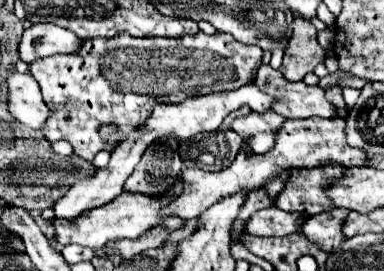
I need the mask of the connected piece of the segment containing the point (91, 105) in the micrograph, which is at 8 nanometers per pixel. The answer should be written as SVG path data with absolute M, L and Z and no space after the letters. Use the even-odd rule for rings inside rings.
M197 32L195 36L181 38L131 38L129 34L119 34L115 38L85 40L79 54L43 58L29 64L29 72L39 82L51 110L63 104L63 112L55 112L47 120L43 136L49 142L67 140L77 156L93 160L99 150L111 152L113 142L139 130L155 104L177 104L183 98L233 90L253 82L255 70L261 66L261 56L263 50L259 46L235 42L235 38L223 32L213 36ZM107 122L117 124L119 132L103 140L97 128Z

